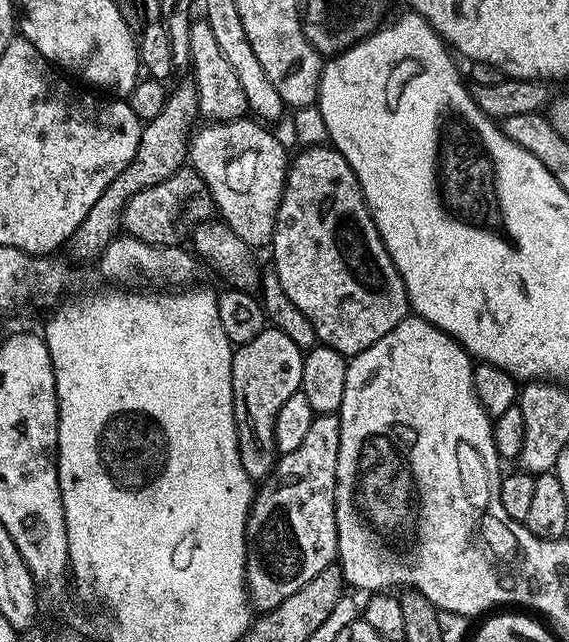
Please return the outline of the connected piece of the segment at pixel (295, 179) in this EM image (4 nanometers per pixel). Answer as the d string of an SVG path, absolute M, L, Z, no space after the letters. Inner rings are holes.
M305 147L297 156L291 157L270 251L282 290L286 290L290 302L306 314L314 326L317 341L325 348L338 350L345 358L357 356L362 350L374 346L378 338L386 338L398 322L410 315L408 291L402 282L402 274L398 274L382 242L372 209L364 201L364 191L354 170L350 170L346 158L342 158L337 148Z

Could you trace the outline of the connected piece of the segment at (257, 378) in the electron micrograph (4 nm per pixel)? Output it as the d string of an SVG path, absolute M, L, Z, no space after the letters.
M266 326L254 342L239 345L232 354L232 401L242 466L254 482L273 475L278 463L275 426L278 412L290 394L300 391L304 352L282 330Z

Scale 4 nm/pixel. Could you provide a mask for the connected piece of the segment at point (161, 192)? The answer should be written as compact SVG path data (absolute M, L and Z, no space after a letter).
M183 168L162 183L147 187L132 195L122 211L121 227L127 235L147 244L177 245L197 219L196 212L211 209L213 202L202 187L200 176L191 168Z

